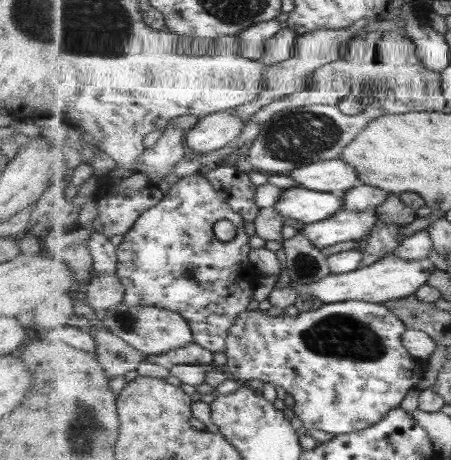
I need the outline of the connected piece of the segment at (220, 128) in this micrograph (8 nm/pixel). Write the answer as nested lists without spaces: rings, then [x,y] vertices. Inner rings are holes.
[[[221,111],[204,116],[193,129],[184,135],[187,151],[199,153],[214,152],[227,147],[235,141],[244,130],[245,121],[235,116],[235,111]]]

